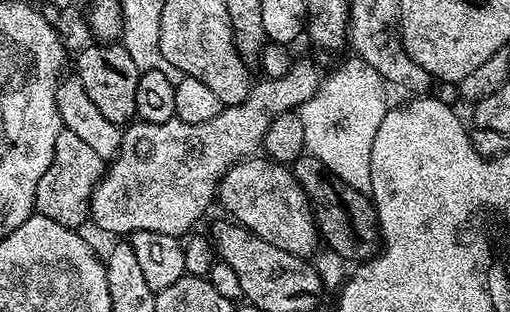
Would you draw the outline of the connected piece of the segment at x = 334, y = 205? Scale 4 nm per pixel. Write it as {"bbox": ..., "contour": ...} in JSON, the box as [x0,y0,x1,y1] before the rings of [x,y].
{"bbox":[291,156,382,262],"contour":[[[300,156],[291,165],[291,171],[313,205],[313,218],[317,221],[317,231],[324,247],[346,262],[372,260],[382,245],[381,227],[372,199],[366,193],[355,190],[355,186],[347,186],[347,182],[327,170],[327,166],[314,156]]]}

